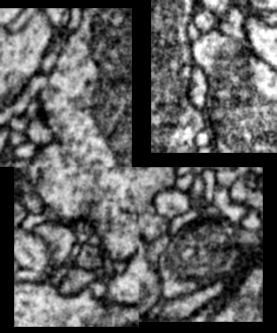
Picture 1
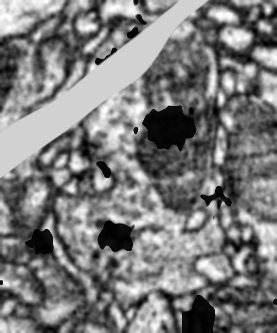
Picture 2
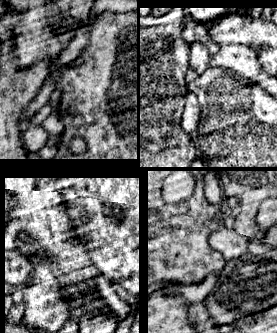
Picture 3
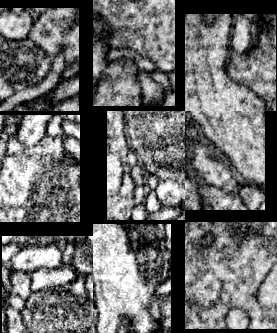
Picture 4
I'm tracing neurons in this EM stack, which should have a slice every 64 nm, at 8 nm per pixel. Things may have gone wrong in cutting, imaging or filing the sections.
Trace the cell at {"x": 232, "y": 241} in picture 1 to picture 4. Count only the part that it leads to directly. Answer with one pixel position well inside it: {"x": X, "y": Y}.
{"x": 18, "y": 65}

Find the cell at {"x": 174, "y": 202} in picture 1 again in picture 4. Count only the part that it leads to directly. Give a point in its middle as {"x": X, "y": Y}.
{"x": 15, "y": 27}

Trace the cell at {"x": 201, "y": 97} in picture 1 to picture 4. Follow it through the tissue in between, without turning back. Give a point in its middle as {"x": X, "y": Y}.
{"x": 15, "y": 326}

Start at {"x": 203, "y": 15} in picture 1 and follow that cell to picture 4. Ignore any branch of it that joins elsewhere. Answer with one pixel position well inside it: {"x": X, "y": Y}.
{"x": 22, "y": 284}

